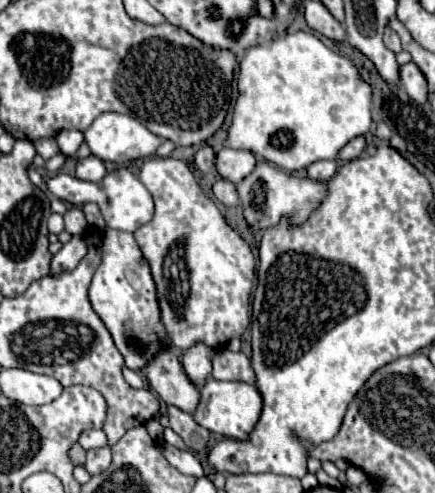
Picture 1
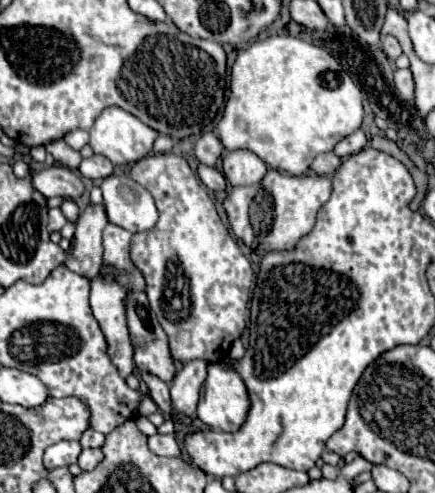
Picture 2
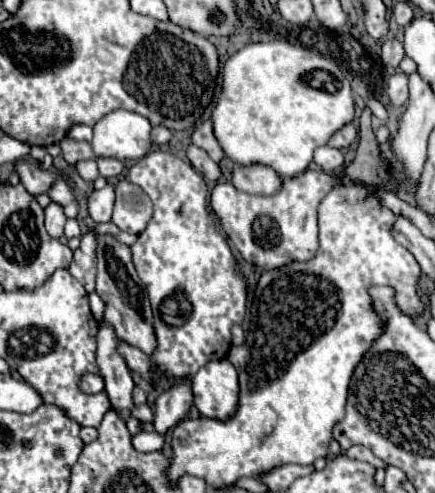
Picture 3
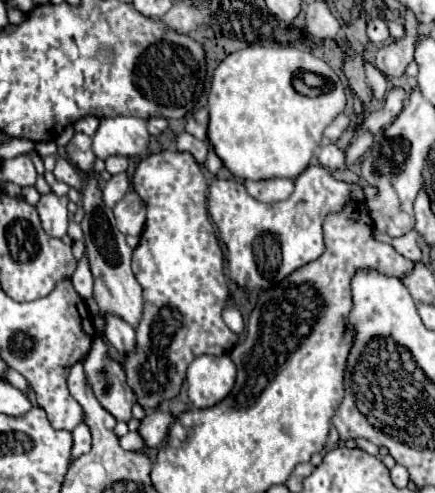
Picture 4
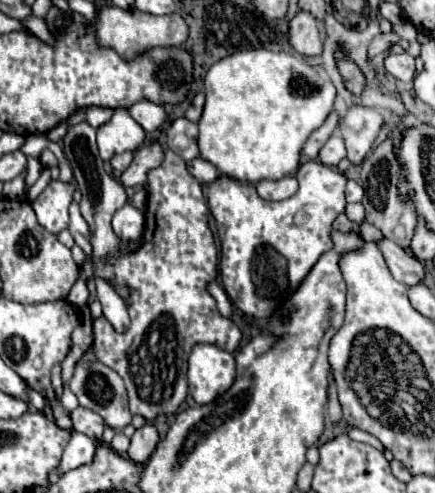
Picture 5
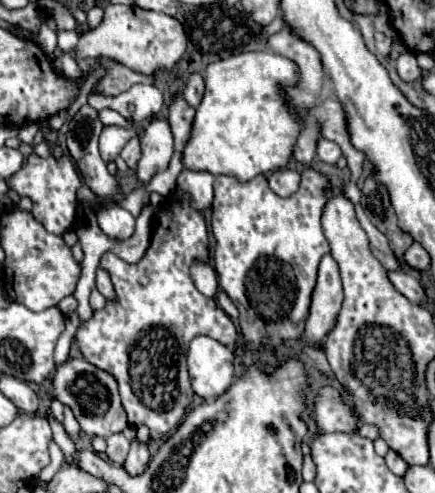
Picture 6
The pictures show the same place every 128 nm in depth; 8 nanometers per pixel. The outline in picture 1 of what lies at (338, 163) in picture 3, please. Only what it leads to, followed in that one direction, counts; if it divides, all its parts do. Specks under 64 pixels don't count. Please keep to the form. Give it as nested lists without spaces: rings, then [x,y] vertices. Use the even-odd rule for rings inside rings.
[[[320,160],[320,162],[314,162],[306,168],[308,172],[308,178],[310,180],[316,180],[316,182],[328,182],[334,174],[336,174],[336,162],[334,160]]]

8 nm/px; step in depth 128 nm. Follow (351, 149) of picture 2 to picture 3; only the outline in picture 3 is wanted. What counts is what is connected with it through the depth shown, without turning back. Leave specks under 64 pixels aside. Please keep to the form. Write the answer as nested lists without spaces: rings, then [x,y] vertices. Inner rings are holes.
[[[348,124],[348,126],[344,126],[340,132],[336,132],[332,138],[330,138],[330,146],[332,148],[350,148],[354,142],[356,142],[356,138],[358,138],[358,128],[354,126],[354,124]]]

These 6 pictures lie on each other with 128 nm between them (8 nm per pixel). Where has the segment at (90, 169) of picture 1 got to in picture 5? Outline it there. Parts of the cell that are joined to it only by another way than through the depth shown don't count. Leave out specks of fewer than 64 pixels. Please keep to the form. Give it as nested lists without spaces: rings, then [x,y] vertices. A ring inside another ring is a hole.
[[[122,152],[122,154],[116,154],[112,160],[110,160],[110,164],[112,164],[112,168],[114,170],[126,170],[128,166],[130,166],[130,162],[132,162],[132,152]]]

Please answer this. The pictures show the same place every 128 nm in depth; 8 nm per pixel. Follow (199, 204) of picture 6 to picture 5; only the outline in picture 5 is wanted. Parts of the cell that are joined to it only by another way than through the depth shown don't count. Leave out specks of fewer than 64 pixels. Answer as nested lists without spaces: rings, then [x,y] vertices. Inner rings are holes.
[[[196,158],[188,164],[188,170],[192,176],[196,176],[202,184],[208,184],[208,182],[214,182],[220,174],[216,170],[214,164],[210,164],[208,160],[202,160],[202,158]]]

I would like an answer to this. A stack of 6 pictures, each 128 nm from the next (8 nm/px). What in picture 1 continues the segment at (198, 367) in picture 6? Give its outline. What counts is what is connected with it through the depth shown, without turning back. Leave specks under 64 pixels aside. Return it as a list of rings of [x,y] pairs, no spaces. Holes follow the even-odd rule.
[[[208,380],[204,388],[200,390],[202,400],[200,406],[194,412],[194,420],[220,436],[228,436],[234,440],[248,440],[250,432],[254,430],[260,412],[262,412],[262,396],[256,390],[256,386],[244,384],[244,382],[220,382],[220,380]]]

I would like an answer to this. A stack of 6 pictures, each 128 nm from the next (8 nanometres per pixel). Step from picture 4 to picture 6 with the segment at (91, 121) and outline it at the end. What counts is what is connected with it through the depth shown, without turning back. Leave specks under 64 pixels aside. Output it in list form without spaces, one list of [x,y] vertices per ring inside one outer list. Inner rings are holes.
[[[102,110],[100,112],[100,122],[104,122],[104,124],[114,124],[114,126],[130,126],[132,122],[130,120],[126,120],[124,116],[120,116],[118,112],[112,112],[112,110]]]

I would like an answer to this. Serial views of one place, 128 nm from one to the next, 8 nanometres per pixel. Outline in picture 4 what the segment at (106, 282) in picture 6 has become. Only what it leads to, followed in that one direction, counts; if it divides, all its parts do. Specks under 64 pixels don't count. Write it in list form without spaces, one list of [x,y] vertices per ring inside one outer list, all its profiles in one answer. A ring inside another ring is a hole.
[[[108,316],[108,324],[106,324],[104,334],[106,334],[108,344],[114,346],[116,352],[120,352],[120,354],[134,350],[134,346],[136,346],[134,328],[116,316]]]

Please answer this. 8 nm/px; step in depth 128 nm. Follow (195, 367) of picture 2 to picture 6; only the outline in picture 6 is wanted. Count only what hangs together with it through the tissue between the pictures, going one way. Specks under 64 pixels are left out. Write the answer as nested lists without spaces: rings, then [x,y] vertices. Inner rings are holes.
[[[132,440],[132,446],[130,446],[130,452],[128,452],[128,458],[124,462],[124,468],[128,474],[136,476],[136,474],[142,474],[146,470],[150,462],[150,452],[148,452],[148,444],[144,442],[138,442],[138,440]]]

